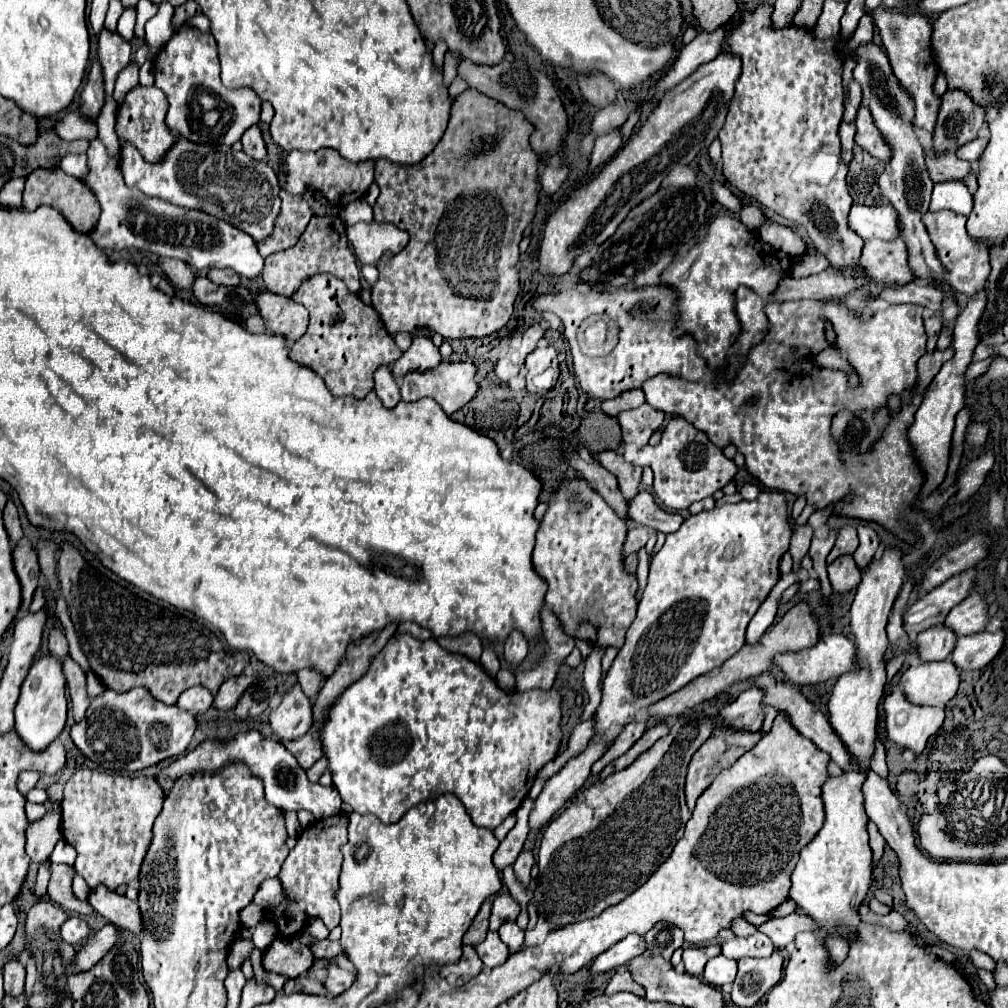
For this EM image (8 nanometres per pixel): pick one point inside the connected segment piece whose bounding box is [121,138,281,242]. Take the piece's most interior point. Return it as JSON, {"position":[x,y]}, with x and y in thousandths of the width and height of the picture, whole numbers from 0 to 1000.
{"position":[227,184]}

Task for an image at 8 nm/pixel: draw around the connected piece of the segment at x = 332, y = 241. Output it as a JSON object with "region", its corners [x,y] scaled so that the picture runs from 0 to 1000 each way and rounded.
{"region":[[[311,214],[291,246],[273,250],[263,256],[263,266],[261,266],[259,274],[261,274],[261,282],[267,290],[273,290],[279,294],[289,294],[301,278],[305,278],[311,272],[318,272],[318,270],[326,270],[326,272],[342,278],[342,282],[348,290],[354,290],[358,286],[356,262],[354,262],[354,256],[350,254],[350,250],[346,248],[346,240],[342,234],[342,222],[336,216],[320,218],[316,214]]]}

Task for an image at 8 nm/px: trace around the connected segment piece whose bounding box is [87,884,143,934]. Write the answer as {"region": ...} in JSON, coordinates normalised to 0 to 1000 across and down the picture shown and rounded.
{"region":[[[98,877],[96,881],[88,885],[86,895],[90,897],[94,905],[98,905],[104,913],[118,919],[120,923],[140,927],[142,919],[140,919],[140,905],[138,905],[136,895],[124,889],[118,889],[116,885],[110,885],[102,877]]]}

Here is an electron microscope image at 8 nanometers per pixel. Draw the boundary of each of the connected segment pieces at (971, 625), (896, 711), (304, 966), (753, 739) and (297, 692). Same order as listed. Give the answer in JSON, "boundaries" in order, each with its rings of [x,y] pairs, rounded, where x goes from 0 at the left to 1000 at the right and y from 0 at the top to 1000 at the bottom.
{"boundaries":[[[[963,587],[957,595],[953,595],[949,601],[943,603],[939,609],[936,621],[943,623],[949,631],[961,631],[977,625],[981,607],[979,607],[979,597],[973,593],[973,589]]],[[[888,681],[876,694],[880,734],[904,744],[908,750],[916,746],[920,734],[934,722],[938,704],[930,700],[908,700],[900,696],[896,685]]],[[[273,931],[265,942],[267,944],[261,950],[263,962],[267,960],[267,964],[281,966],[285,970],[295,970],[303,966],[311,956],[311,946],[307,938],[303,938],[295,931]]],[[[711,722],[705,732],[689,746],[682,766],[682,800],[688,804],[691,792],[701,784],[707,772],[727,756],[731,756],[743,742],[755,734],[755,726],[727,726],[727,722]]],[[[293,679],[291,685],[281,690],[273,704],[269,704],[267,716],[279,734],[293,734],[307,726],[311,718],[311,702],[297,679]]]]}

